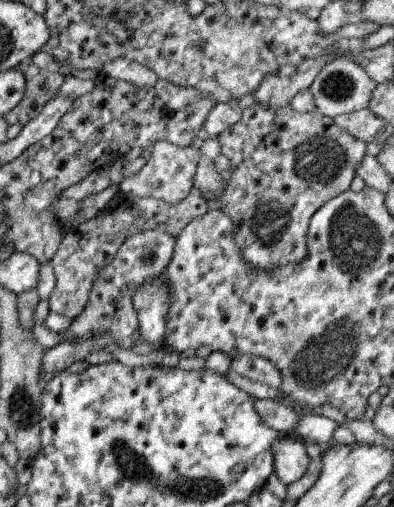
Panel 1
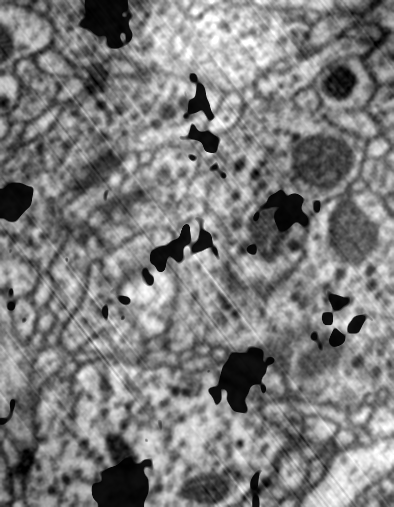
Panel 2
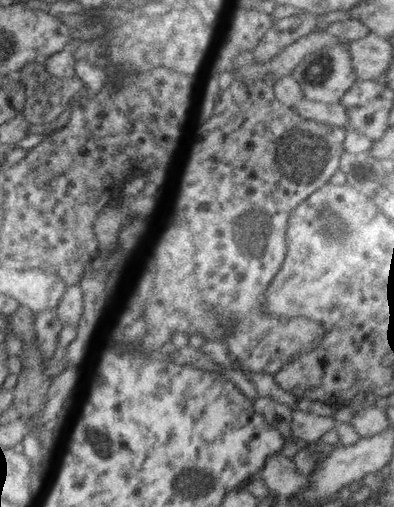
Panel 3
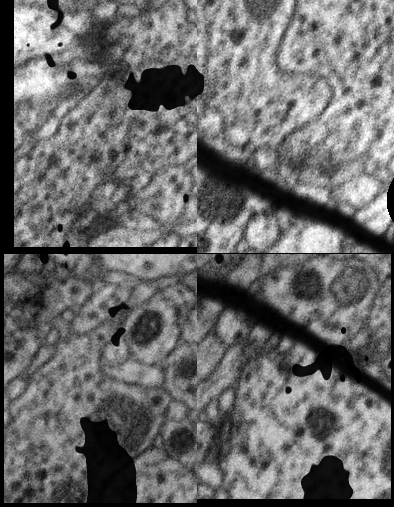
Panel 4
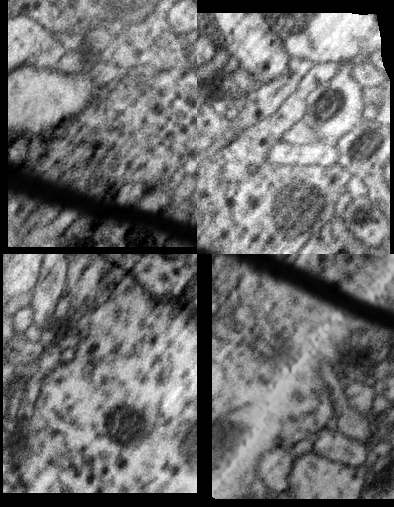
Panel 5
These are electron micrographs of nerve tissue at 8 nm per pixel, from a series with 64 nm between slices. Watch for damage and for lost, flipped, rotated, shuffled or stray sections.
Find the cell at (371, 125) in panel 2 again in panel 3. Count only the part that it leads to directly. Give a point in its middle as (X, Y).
(335, 115)

